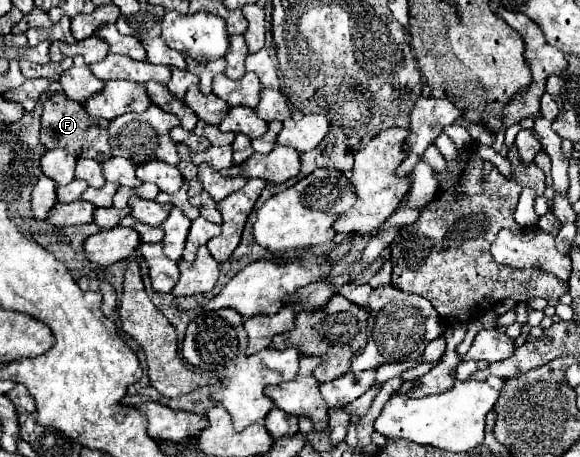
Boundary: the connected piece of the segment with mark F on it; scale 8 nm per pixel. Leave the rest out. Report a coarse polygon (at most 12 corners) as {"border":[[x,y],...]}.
{"border":[[53,94],[41,140],[75,158],[109,160],[109,122]]}

